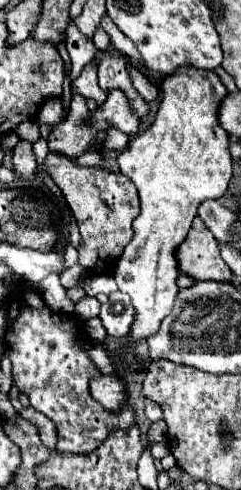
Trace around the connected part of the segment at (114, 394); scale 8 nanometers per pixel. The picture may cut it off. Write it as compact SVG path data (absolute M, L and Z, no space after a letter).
M100 377L92 379L90 395L106 407L106 411L118 411L126 401L126 389L116 377Z

